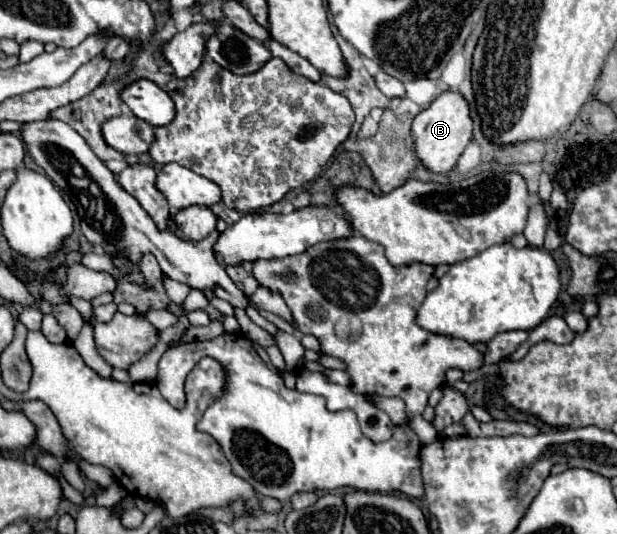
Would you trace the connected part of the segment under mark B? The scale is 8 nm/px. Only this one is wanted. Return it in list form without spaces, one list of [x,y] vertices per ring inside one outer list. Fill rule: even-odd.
[[[443,92],[439,98],[431,102],[429,108],[415,116],[411,124],[411,134],[415,138],[415,158],[429,172],[447,174],[455,166],[455,162],[459,160],[473,136],[473,122],[465,98],[457,92]]]

